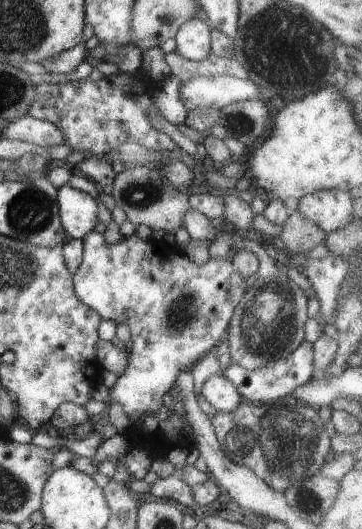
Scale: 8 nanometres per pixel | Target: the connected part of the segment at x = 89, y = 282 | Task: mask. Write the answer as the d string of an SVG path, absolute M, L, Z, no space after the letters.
M92 231L81 241L83 242L83 259L78 270L73 273L73 287L76 296L81 300L81 303L86 305L86 307L93 310L95 313L98 313L101 320L111 320L117 325L126 324L130 328L130 333L132 334L132 351L130 351L130 358L128 358L128 367L126 367L126 371L118 377L116 384L109 389L108 404L111 404L111 401L120 404L122 411L128 416L132 425L134 425L143 416L156 416L161 411L161 408L164 407L164 396L175 385L178 375L181 375L187 370L191 371L192 367L200 362L200 359L203 359L212 351L215 351L226 339L232 315L234 315L236 307L241 303L242 297L250 285L245 277L238 272L233 261L228 261L226 257L210 257L208 263L198 265L198 263L194 263L192 259L189 259L186 254L179 251L177 251L177 257L174 257L174 255L169 255L168 251L154 249L154 245L149 240L142 241L135 237L123 237L115 245L108 245L103 235L96 231Z

